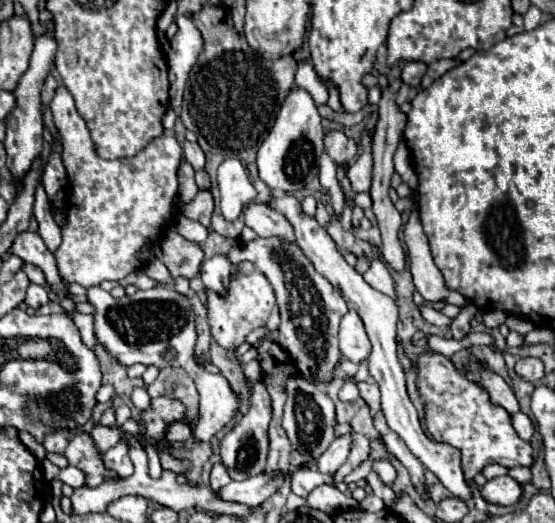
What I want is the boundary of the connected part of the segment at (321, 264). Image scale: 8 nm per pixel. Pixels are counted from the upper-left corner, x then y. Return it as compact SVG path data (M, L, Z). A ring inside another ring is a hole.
M283 193L283 195L273 195L271 197L271 203L269 203L275 211L281 211L285 213L287 221L293 225L293 231L295 231L295 239L297 239L297 245L303 249L303 253L313 261L315 269L325 275L329 279L329 283L339 289L339 293L343 295L345 303L355 309L359 313L359 317L363 319L365 323L365 329L367 329L367 335L371 339L371 345L373 345L373 351L369 355L369 373L371 377L375 379L375 383L379 385L381 389L381 409L383 409L383 415L387 419L387 425L391 431L395 431L403 441L405 445L409 447L409 451L429 469L433 471L439 481L459 499L463 501L469 501L473 497L473 489L471 485L467 483L465 475L463 475L463 469L461 469L461 455L455 447L447 445L447 443L439 443L439 441L431 441L421 425L419 425L419 417L417 417L417 411L407 395L407 389L405 389L405 373L403 373L403 367L397 359L397 343L395 343L395 335L397 335L397 303L395 299L379 293L377 289L373 289L369 283L365 283L363 275L355 271L355 267L351 267L337 243L333 241L333 237L327 233L325 227L321 227L317 223L315 217L307 215L301 207L301 201L289 193Z

